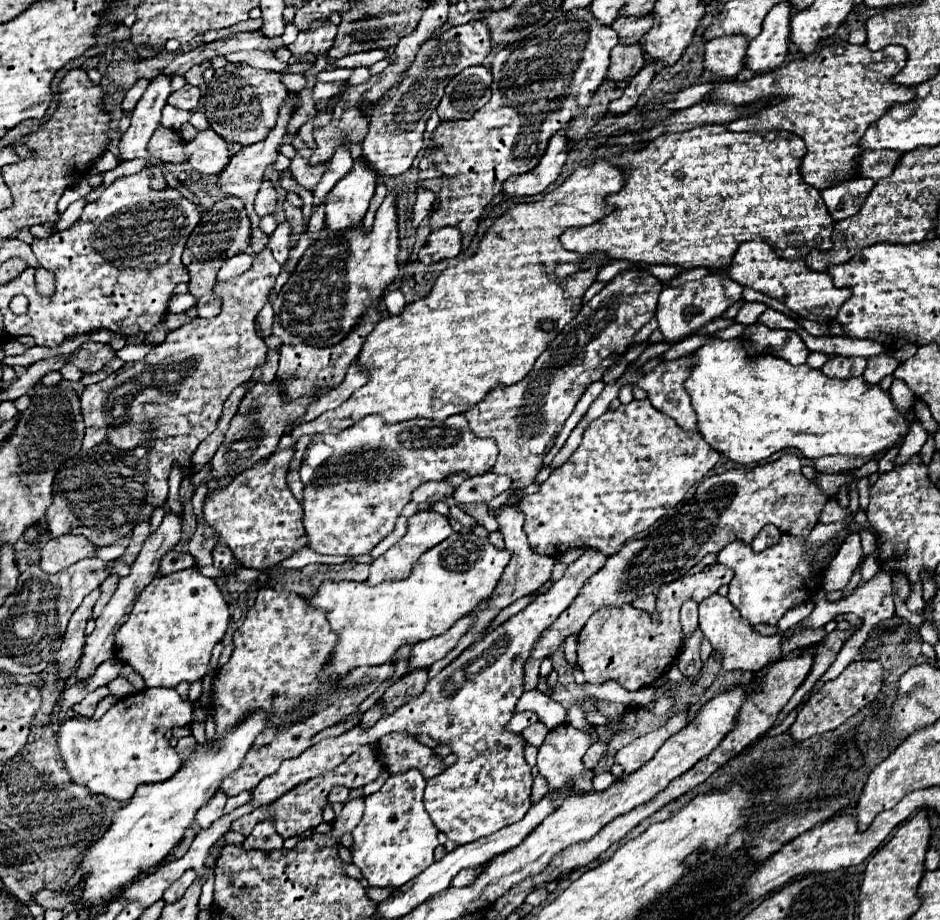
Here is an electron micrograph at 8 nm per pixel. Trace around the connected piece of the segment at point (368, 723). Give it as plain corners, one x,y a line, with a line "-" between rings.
376,703
370,709
368,709
364,714
361,721
362,729
367,729
374,725
376,721
382,716
383,714
383,705
382,703

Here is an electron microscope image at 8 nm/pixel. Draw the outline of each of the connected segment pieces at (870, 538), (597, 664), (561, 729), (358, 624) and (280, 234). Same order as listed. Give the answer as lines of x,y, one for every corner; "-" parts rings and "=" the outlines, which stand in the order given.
868,529
858,531
858,533
860,533
860,537
862,537
862,549
864,549
864,555
872,555
872,553
876,551
876,539
874,539
874,535
872,535
=
716,563
710,567
710,571
702,571
698,575
684,575
676,583
660,587
656,603
660,623
654,623
646,611
632,605
596,611
578,635
578,667
584,671
584,675
588,675
588,683
602,683
612,679
618,681
622,687
636,691
662,677
668,671
670,663
678,657
682,647
682,629
678,617
682,603
689,599
700,603
704,597
716,593
722,585
728,585
732,577
732,569
=
568,723
558,725
556,729
552,729
546,735
542,747
538,749
538,765
536,767
538,767
540,775
548,781
548,791
550,793
566,789
566,785
568,785
568,789
572,793
594,793
594,787
592,787
594,773
584,767
582,753
586,753
588,747
594,745
596,741
598,741
598,733
596,731
588,733
588,731
576,729
576,727
568,725
=
472,531
454,533
428,549
404,581
386,581
376,587
356,581
324,581
308,603
328,611
328,621
338,633
338,645
320,679
328,683
330,673
346,675
352,667
382,665
402,645
442,635
492,595
510,557
508,549
496,549
486,537
476,537
=
284,221
278,225
278,229
270,235
270,241
268,241
268,249
278,259
280,265
288,261
288,253
290,253
288,243
290,243
290,225

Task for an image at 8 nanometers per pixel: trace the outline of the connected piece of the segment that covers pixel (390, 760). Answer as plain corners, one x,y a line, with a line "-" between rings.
410,733
386,735
376,743
374,753
376,759
380,759
382,767
392,775
410,771
410,767
418,767
424,779
432,779
446,769
442,765
442,759
434,753
434,749
422,745

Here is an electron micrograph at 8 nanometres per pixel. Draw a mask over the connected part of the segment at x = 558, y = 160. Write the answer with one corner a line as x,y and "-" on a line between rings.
556,133
550,139
546,155
542,157
540,165
528,173
512,175
508,181
504,181
502,191
508,197
532,197
542,193
560,175
562,165
566,161
566,147
568,147
566,137
562,133

